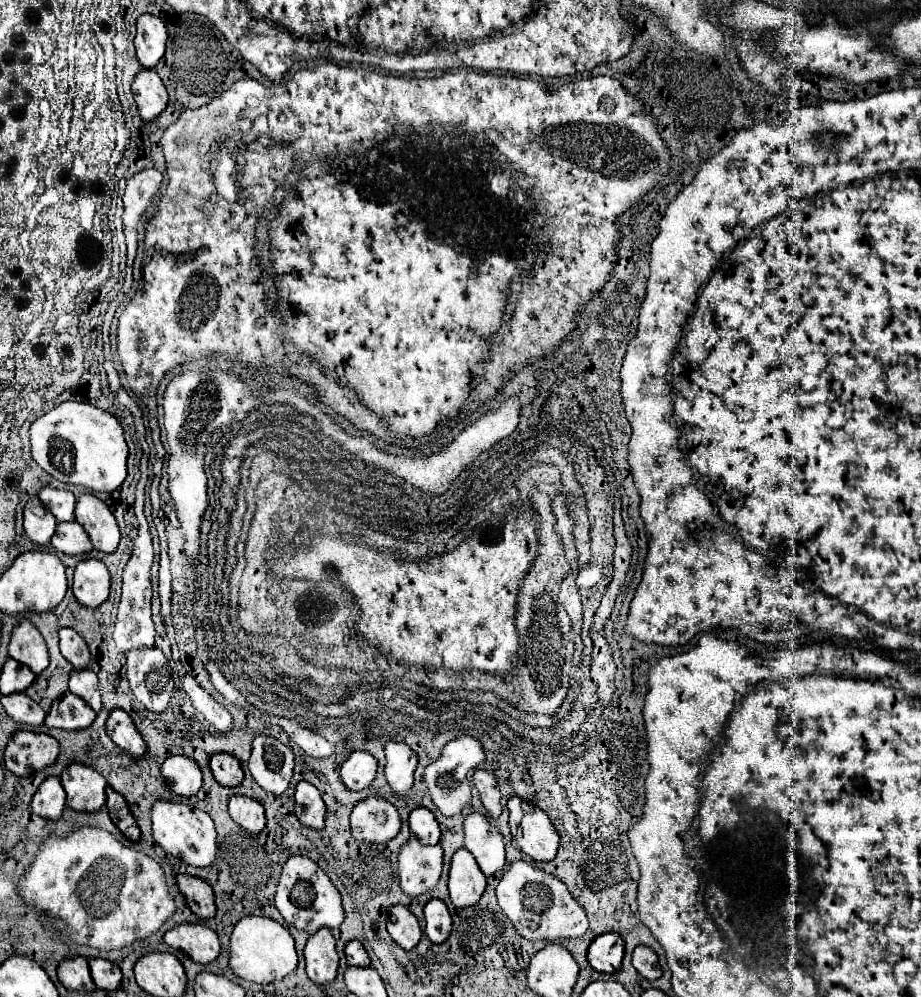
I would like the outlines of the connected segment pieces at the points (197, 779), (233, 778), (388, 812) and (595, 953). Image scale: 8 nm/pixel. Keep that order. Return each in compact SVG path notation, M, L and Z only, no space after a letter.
M170 756L170 758L166 758L160 772L162 772L164 780L168 782L170 790L176 796L190 798L202 786L202 772L196 766L196 762L188 756Z
M214 754L210 758L210 770L216 778L216 782L224 786L240 786L244 772L240 768L240 762L230 754Z
M366 798L352 810L350 826L354 840L384 844L400 832L400 814L384 798Z
M600 934L588 948L588 962L596 972L614 974L622 966L624 956L624 940L614 934Z

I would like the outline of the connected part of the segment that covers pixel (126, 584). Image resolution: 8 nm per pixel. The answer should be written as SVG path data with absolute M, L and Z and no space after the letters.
M144 480L138 482L136 486L136 506L134 512L138 516L140 528L138 528L138 538L134 542L134 552L124 566L122 574L122 596L120 596L120 606L118 606L118 620L114 626L114 642L120 652L128 650L146 650L154 648L154 636L156 628L152 622L150 614L150 598L152 598L152 584L150 584L150 568L152 568L152 558L154 558L154 548L152 548L152 538L150 538L150 528L144 518Z

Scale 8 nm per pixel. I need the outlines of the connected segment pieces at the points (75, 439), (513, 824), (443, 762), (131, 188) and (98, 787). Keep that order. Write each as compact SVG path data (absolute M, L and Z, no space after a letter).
M62 402L30 426L30 444L34 462L52 478L90 488L94 492L114 492L126 478L128 446L118 420L84 402Z
M510 798L508 810L512 844L536 862L552 860L558 850L558 834L548 816L520 798Z
M462 736L462 738L456 738L452 742L448 742L444 746L440 758L426 766L426 770L424 770L424 784L428 788L428 794L430 794L432 802L436 804L436 808L444 816L456 816L470 804L472 790L470 790L470 782L468 782L468 772L474 770L482 760L484 760L482 744L476 738Z
M144 168L142 172L126 180L126 192L122 198L124 230L138 230L142 216L148 212L148 208L152 208L152 200L160 190L160 184L162 184L162 174L156 168Z
M72 764L60 776L62 786L68 794L66 804L76 812L98 812L104 804L106 778L84 764Z

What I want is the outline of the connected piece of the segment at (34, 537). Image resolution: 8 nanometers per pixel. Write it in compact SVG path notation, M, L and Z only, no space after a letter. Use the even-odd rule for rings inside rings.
M32 498L24 508L24 530L26 536L40 546L46 546L56 532L56 518L40 504L38 498ZM44 512L44 514L38 514Z

